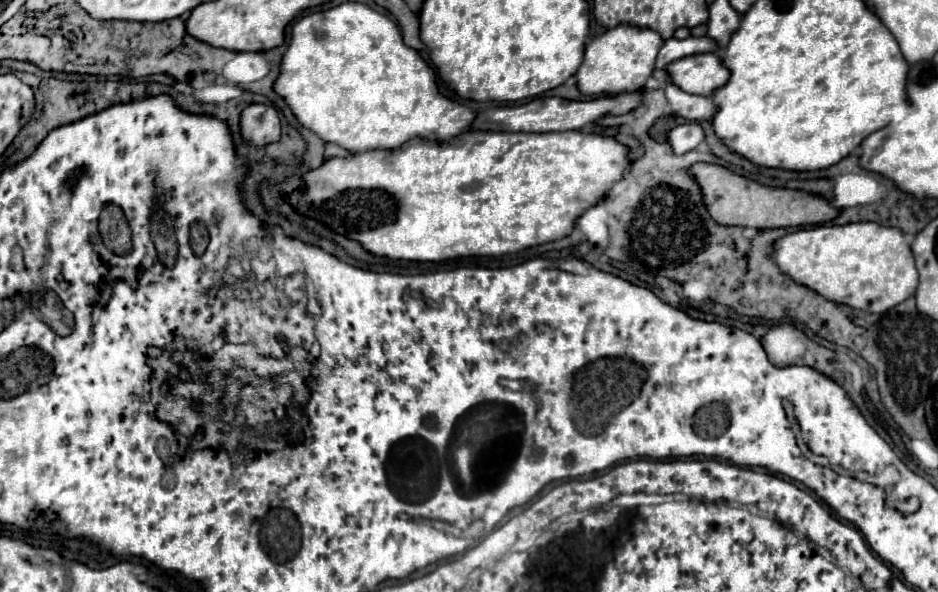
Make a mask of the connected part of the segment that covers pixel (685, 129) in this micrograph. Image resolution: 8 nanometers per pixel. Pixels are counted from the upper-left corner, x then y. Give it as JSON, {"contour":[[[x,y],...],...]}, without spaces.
{"contour":[[[682,124],[670,130],[668,144],[674,148],[674,154],[684,154],[694,150],[704,140],[704,132],[698,124]]]}

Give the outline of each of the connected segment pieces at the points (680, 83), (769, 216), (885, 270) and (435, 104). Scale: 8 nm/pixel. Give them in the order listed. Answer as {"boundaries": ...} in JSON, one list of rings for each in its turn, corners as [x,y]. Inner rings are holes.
{"boundaries":[[[[712,52],[674,60],[666,66],[666,72],[672,84],[684,92],[694,92],[700,96],[710,96],[728,80],[728,70]]],[[[692,164],[688,174],[694,176],[698,186],[702,188],[702,200],[712,220],[722,226],[750,226],[756,230],[768,228],[788,228],[788,226],[806,226],[806,224],[822,224],[830,222],[838,216],[838,208],[830,206],[822,196],[814,196],[802,190],[788,188],[768,188],[760,186],[752,180],[736,176],[724,166],[714,164]]],[[[876,222],[814,226],[790,232],[774,242],[774,260],[780,272],[790,276],[796,284],[814,290],[830,302],[866,312],[886,312],[910,298],[919,279],[902,232]]],[[[346,2],[324,12],[300,18],[292,26],[292,40],[282,56],[274,92],[286,100],[296,120],[324,142],[334,142],[348,152],[376,148],[398,148],[410,138],[450,140],[468,130],[474,110],[438,92],[434,70],[420,54],[402,42],[402,32],[394,20],[360,2]]]]}

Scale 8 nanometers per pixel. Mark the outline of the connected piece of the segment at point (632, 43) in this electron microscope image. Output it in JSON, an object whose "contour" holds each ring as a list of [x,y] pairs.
{"contour":[[[616,26],[596,36],[588,46],[584,60],[576,72],[576,86],[584,96],[618,96],[640,90],[654,72],[656,54],[664,40],[654,30],[640,30],[634,26]]]}

